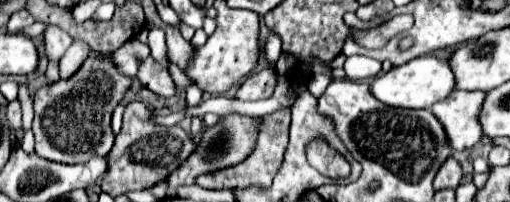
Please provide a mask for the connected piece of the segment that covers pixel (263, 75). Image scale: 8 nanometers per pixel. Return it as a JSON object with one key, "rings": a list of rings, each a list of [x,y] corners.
{"rings":[[[263,69],[261,73],[249,75],[239,87],[237,87],[237,99],[243,101],[257,101],[257,99],[267,99],[273,95],[275,87],[275,71],[273,69]]]}

